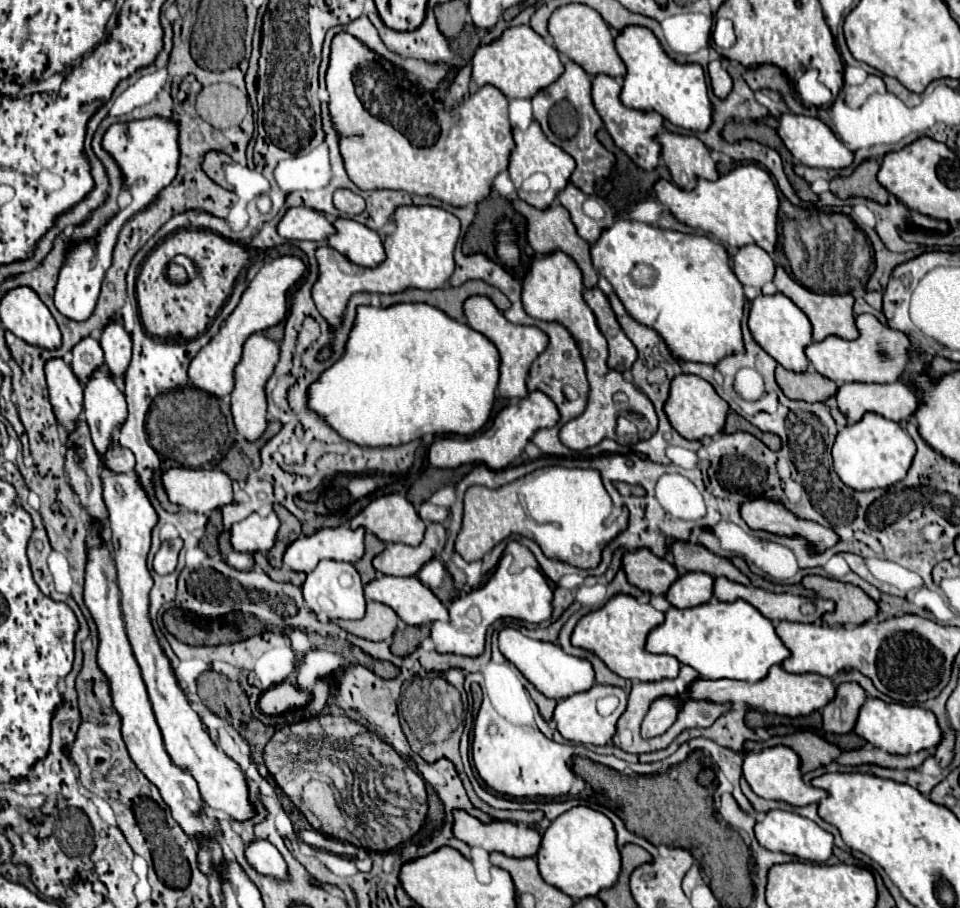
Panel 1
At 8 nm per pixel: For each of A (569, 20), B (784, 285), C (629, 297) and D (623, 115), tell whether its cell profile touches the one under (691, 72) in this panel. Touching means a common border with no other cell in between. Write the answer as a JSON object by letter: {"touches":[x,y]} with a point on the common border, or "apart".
{"A":{"touches":[619,55]},"B":"apart","C":"apart","D":{"touches":[634,107]}}

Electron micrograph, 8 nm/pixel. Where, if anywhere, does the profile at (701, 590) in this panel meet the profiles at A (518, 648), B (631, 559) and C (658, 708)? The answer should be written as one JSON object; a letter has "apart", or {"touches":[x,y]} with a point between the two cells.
{"A":"apart","B":{"touches":[672,583]},"C":"apart"}

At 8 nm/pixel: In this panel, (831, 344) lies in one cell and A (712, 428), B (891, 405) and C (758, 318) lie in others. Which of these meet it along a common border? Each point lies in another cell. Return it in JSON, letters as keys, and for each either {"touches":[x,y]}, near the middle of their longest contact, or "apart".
{"A":"apart","B":{"touches":[869,382]},"C":{"touches":[806,355]}}

